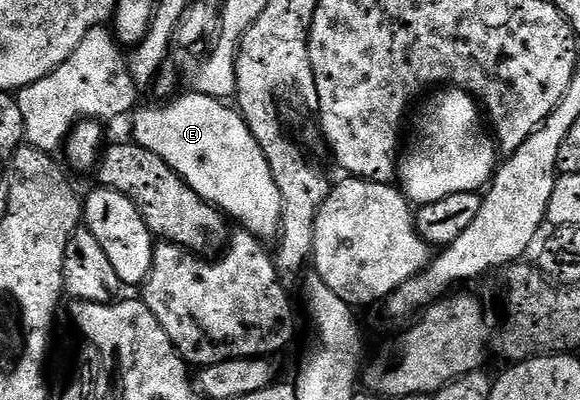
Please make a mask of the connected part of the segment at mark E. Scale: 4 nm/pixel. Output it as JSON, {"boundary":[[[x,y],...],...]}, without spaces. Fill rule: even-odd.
{"boundary":[[[198,92],[190,93],[164,106],[136,109],[131,118],[135,118],[131,122],[135,145],[149,148],[149,152],[161,156],[161,160],[165,160],[165,164],[169,164],[169,168],[173,168],[173,172],[177,172],[177,176],[181,176],[181,180],[185,180],[185,184],[189,184],[189,188],[201,196],[201,200],[219,207],[228,219],[236,218],[242,229],[257,235],[260,240],[274,239],[281,224],[281,192],[277,192],[277,183],[273,180],[273,172],[269,172],[269,160],[265,160],[261,144],[253,140],[249,124],[245,124],[243,115],[234,105]]]}

